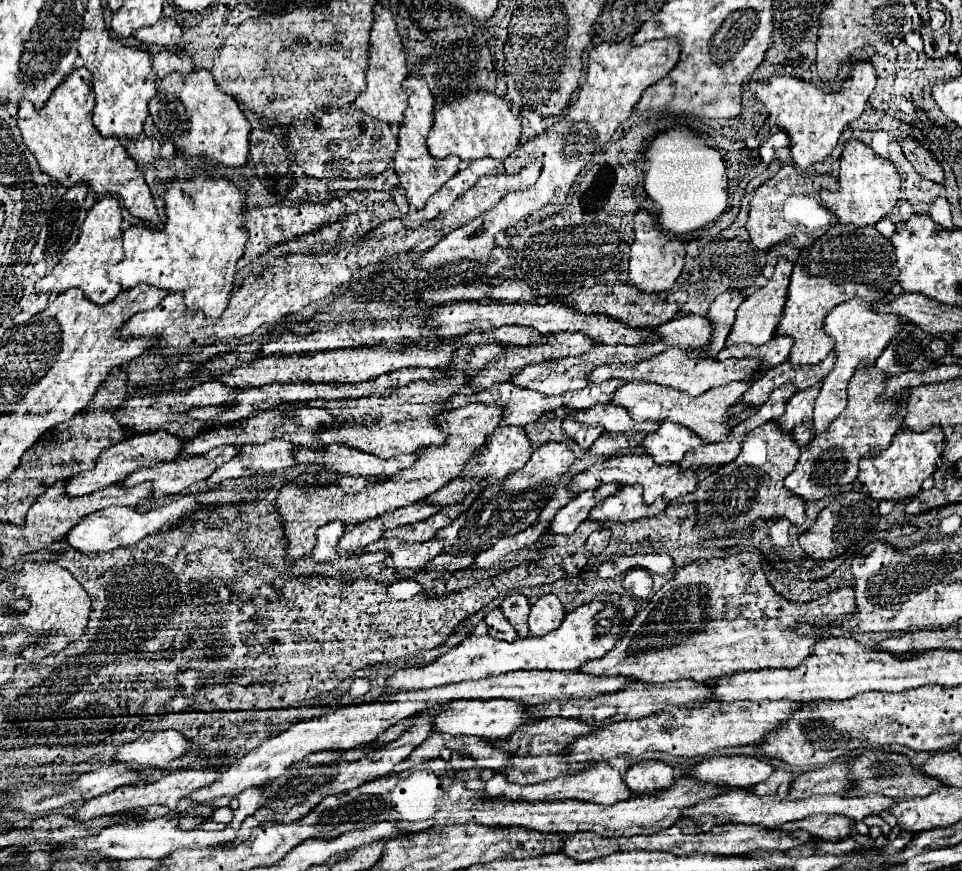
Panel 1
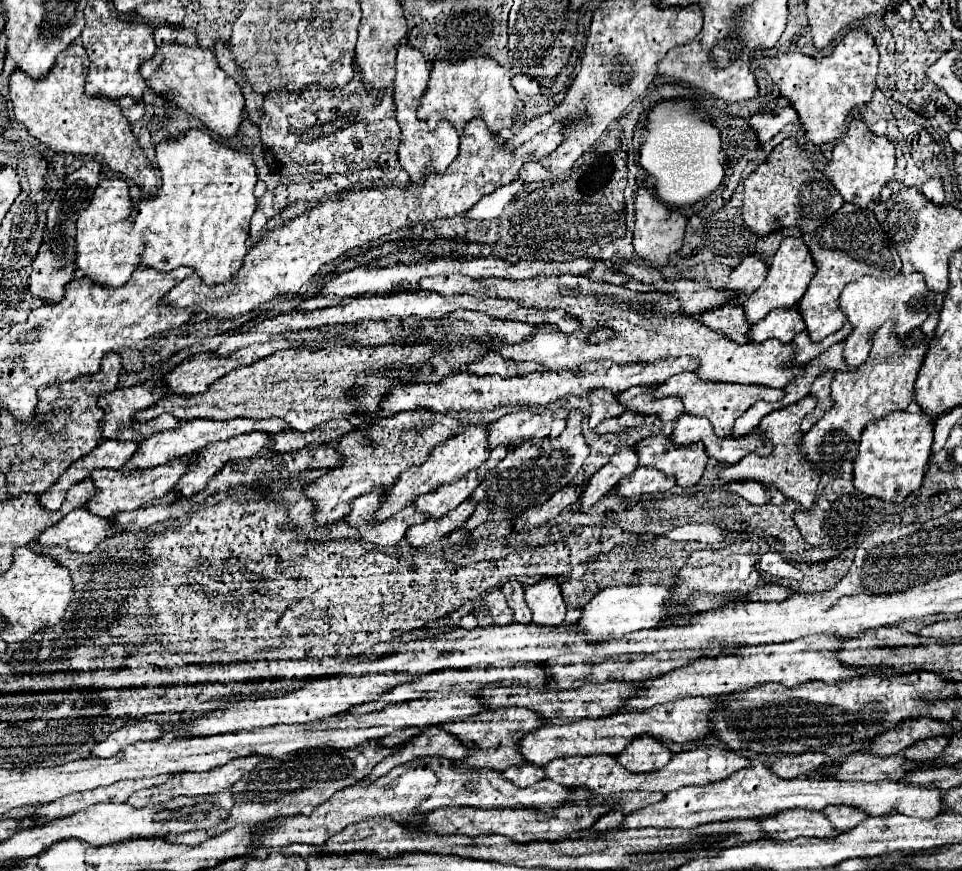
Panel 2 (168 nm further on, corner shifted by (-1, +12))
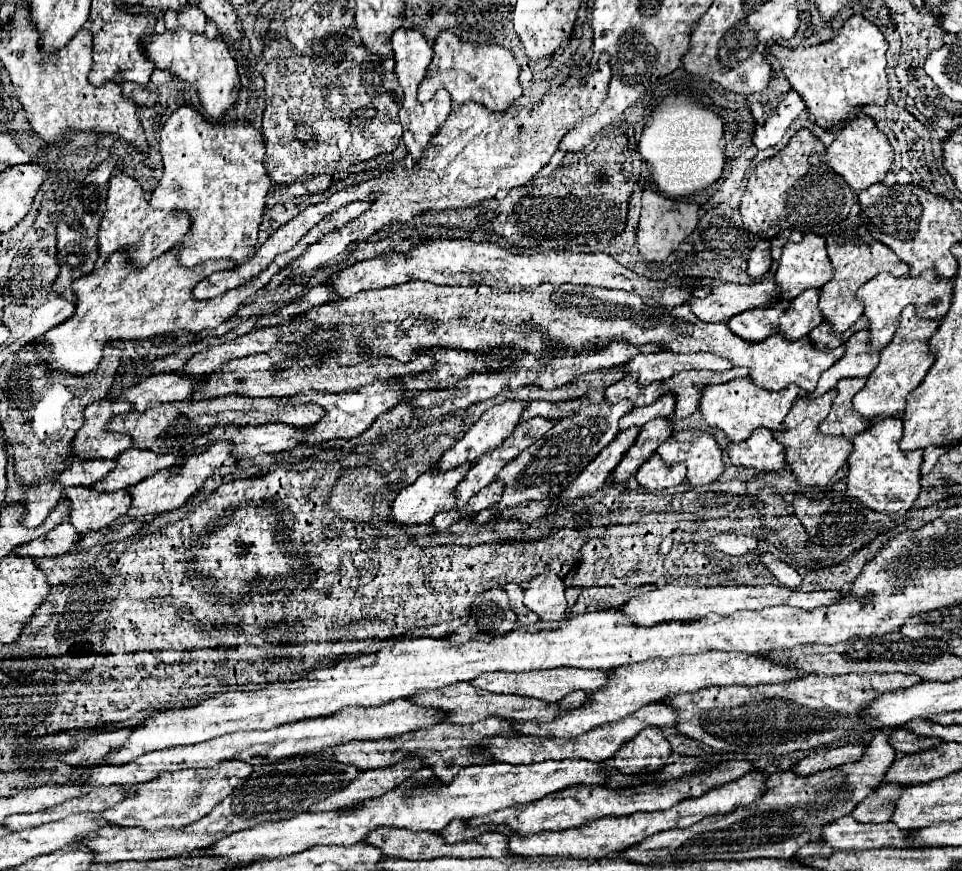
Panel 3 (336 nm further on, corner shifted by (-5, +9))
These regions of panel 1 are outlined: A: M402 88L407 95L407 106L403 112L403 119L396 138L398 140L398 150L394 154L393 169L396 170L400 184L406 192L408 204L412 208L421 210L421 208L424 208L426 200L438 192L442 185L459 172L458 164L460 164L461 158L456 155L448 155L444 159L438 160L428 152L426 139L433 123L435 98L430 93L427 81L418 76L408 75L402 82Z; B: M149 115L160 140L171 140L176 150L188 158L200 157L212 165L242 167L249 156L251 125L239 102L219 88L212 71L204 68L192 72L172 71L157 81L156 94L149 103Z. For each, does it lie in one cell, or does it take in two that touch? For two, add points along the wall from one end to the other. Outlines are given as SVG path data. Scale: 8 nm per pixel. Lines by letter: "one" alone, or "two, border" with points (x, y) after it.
A: one
B: one

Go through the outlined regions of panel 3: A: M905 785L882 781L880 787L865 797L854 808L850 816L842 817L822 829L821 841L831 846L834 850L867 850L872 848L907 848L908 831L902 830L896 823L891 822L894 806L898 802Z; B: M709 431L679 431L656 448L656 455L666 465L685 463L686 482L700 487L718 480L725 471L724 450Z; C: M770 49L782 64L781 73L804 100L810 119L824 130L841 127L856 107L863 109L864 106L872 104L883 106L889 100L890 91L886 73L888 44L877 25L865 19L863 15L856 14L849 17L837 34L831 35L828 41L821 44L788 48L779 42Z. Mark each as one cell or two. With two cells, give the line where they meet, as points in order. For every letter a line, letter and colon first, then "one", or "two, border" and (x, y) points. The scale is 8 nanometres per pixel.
A: two, border (849, 816), (852, 816), (859, 822), (869, 823), (890, 820)
B: one
C: one

